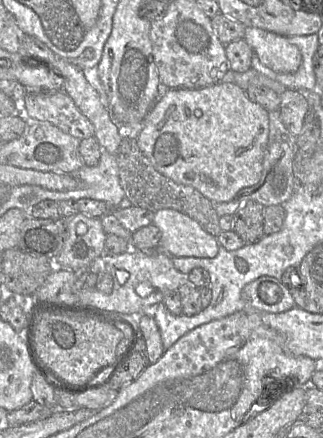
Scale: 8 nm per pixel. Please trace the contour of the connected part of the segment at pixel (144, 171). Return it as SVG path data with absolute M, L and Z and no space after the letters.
M126 131L117 151L117 163L119 167L119 179L125 197L132 205L152 212L161 209L173 209L182 212L197 221L205 231L217 237L221 233L219 226L219 216L214 208L214 204L203 196L195 188L182 185L163 176L142 154L139 149L137 131Z

